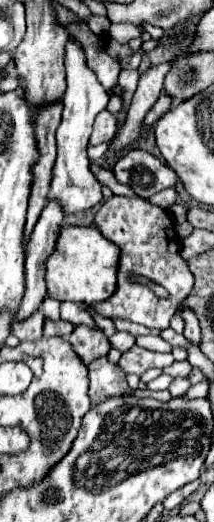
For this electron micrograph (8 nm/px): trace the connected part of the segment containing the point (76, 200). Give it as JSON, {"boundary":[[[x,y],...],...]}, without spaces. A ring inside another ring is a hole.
{"boundary":[[[72,41],[66,43],[64,67],[66,67],[66,91],[62,97],[64,113],[62,113],[62,123],[56,131],[58,157],[56,157],[56,165],[52,171],[48,201],[58,201],[64,215],[68,217],[68,215],[74,215],[74,213],[80,213],[80,211],[94,207],[102,199],[102,193],[100,193],[102,187],[90,171],[87,147],[90,133],[92,133],[92,123],[94,123],[96,115],[102,109],[106,109],[110,95],[106,93],[102,83],[96,79],[94,71],[86,65],[86,57],[84,57],[82,47],[78,47]]]}

